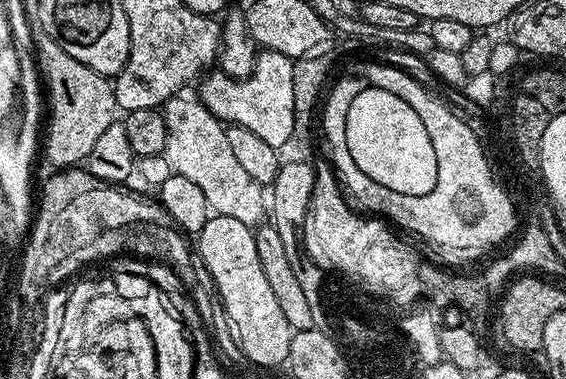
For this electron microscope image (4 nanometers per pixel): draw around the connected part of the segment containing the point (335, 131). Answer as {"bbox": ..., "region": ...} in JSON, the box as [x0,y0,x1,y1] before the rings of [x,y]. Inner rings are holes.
{"bbox":[321,75,401,224],"region":[[[353,75],[353,77],[343,77],[335,85],[330,86],[321,107],[321,127],[323,129],[323,137],[329,149],[329,161],[332,168],[336,171],[346,194],[350,200],[362,212],[370,213],[388,220],[390,224],[395,224],[395,195],[401,194],[395,189],[388,189],[385,185],[381,185],[379,181],[374,181],[373,177],[369,177],[367,173],[362,172],[357,167],[353,155],[349,150],[349,143],[346,140],[346,122],[348,120],[348,105],[352,103],[352,99],[357,93],[361,93],[364,89],[365,81],[362,76]]]}

